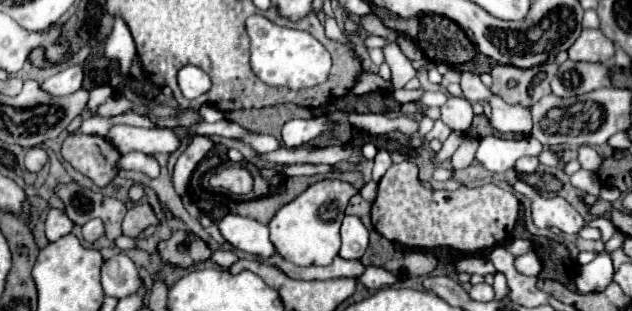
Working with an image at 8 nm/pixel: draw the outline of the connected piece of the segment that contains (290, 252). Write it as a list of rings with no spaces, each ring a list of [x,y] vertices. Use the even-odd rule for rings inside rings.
[[[322,180],[312,184],[290,204],[282,206],[268,224],[270,240],[276,252],[296,266],[328,266],[340,250],[340,222],[344,218],[350,196],[356,192],[358,190],[346,182]]]

